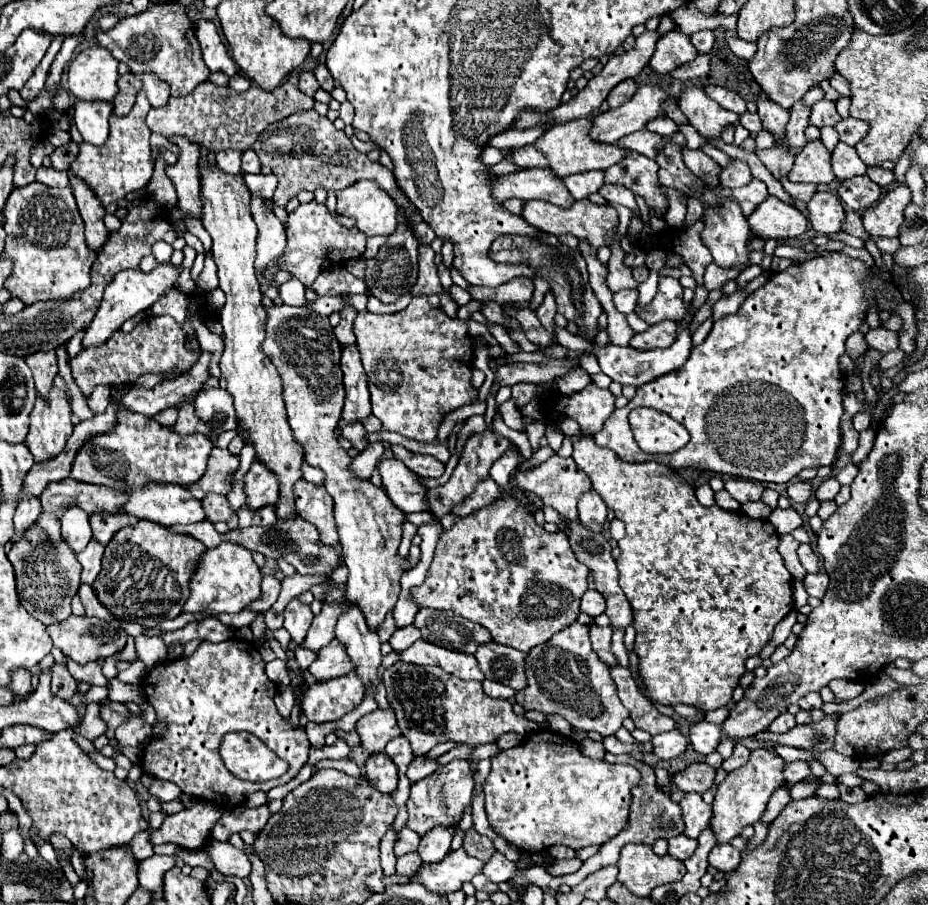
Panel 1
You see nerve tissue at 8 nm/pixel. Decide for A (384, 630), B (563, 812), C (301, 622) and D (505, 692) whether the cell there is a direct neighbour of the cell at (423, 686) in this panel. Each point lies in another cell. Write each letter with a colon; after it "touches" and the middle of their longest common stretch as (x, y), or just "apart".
A: apart
B: touches (531, 734)
C: apart
D: touches (489, 695)

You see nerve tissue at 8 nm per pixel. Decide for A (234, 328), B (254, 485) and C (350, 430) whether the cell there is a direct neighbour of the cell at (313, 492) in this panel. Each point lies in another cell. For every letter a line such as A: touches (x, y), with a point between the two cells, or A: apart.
A: touches (294, 496)
B: apart
C: apart

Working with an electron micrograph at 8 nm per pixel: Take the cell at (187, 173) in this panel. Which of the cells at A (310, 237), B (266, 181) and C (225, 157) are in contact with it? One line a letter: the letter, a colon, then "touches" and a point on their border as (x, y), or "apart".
A: apart
B: apart
C: apart

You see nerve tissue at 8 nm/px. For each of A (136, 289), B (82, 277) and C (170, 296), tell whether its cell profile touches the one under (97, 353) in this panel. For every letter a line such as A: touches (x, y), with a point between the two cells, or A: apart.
A: touches (101, 344)
B: apart
C: touches (172, 316)

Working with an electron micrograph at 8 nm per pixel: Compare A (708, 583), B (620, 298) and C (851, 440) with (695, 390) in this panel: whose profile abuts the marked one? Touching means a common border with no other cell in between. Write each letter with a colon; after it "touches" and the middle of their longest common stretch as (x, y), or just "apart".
A: touches (616, 453)
B: apart
C: touches (841, 432)

